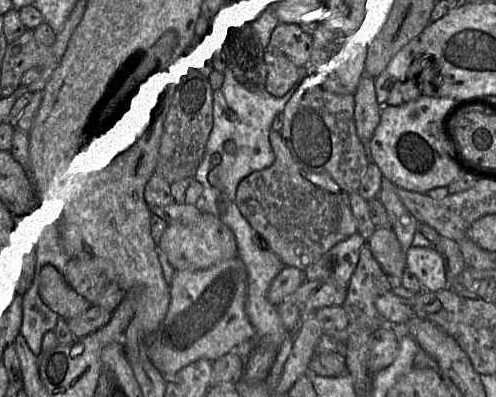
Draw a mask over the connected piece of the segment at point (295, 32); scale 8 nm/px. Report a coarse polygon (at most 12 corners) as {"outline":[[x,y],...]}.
{"outline":[[281,21],[269,44],[306,67],[313,35],[305,23]]}

